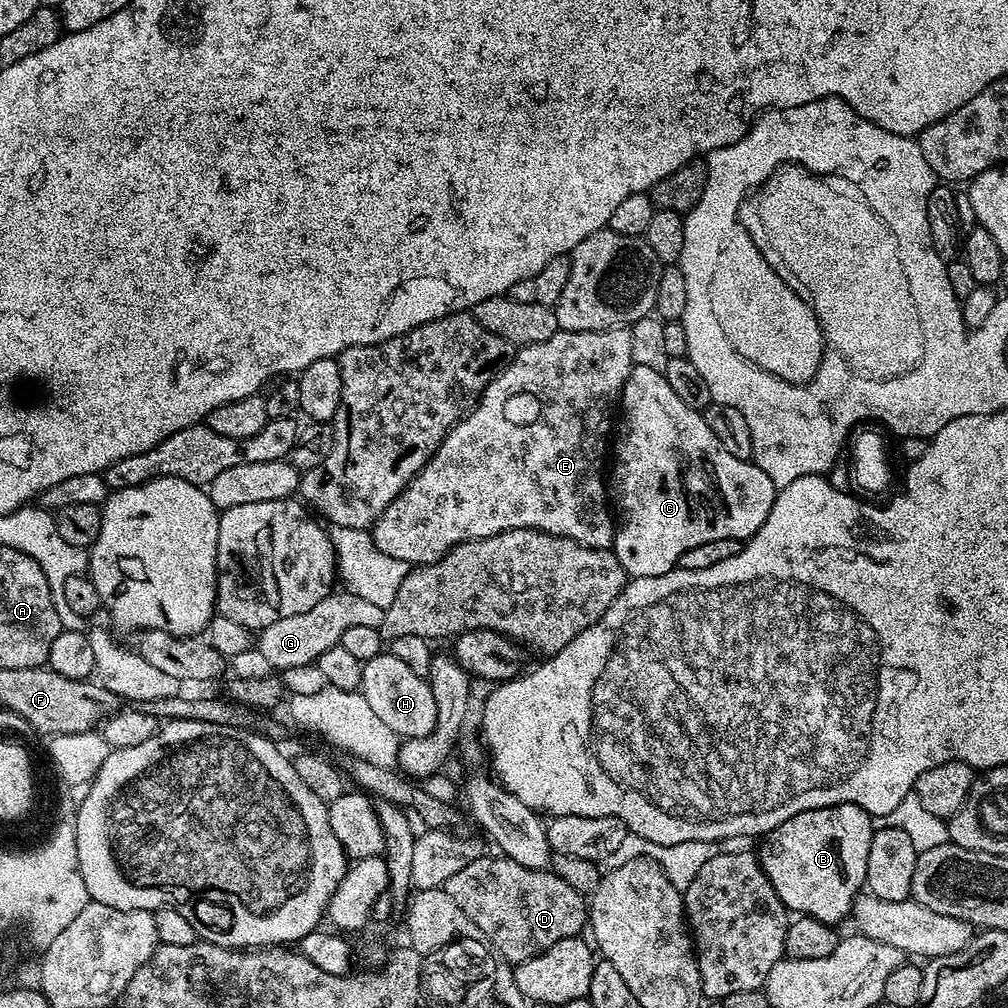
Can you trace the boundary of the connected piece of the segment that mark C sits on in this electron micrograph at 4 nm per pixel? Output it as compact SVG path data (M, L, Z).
M650 366L633 367L630 378L626 378L626 386L620 394L618 404L621 409L624 407L624 433L621 434L620 441L617 444L615 441L614 444L614 456L616 452L614 500L615 503L616 500L620 503L620 516L618 512L618 527L614 532L611 551L616 553L618 562L624 567L624 571L629 577L667 577L679 565L682 554L686 554L686 550L694 550L694 546L702 546L702 542L718 542L718 538L734 538L744 542L763 526L776 501L778 490L774 486L774 482L770 482L766 470L762 470L752 460L734 458L734 454L730 454L730 450L726 450L726 446L722 446L722 442L718 442L718 434L714 434L714 430L710 430L710 426L706 426L703 411L686 406L686 402L682 402L682 398L678 398L678 394L674 394L674 389L670 387L670 382L666 382L663 372L650 370Z

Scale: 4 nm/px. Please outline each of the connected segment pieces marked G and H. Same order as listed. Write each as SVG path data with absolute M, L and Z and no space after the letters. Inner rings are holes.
M340 590L330 594L318 602L318 606L310 606L306 614L294 614L291 618L278 618L278 622L270 622L270 626L259 629L258 652L272 670L283 670L288 667L315 664L326 650L337 647L346 630L354 626L380 625L384 617L384 609L358 598L358 594Z
M387 654L365 660L363 666L359 691L363 692L366 702L370 702L374 714L378 714L378 718L382 718L382 722L386 722L386 726L390 726L390 730L394 730L396 736L404 740L421 739L435 730L436 721L439 720L438 710L435 709L434 695L425 677L414 674L410 666L405 666L400 659Z

